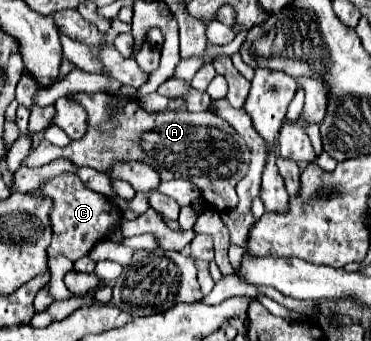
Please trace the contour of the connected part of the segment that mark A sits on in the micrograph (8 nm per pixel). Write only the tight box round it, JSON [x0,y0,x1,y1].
[23,92,251,212]

